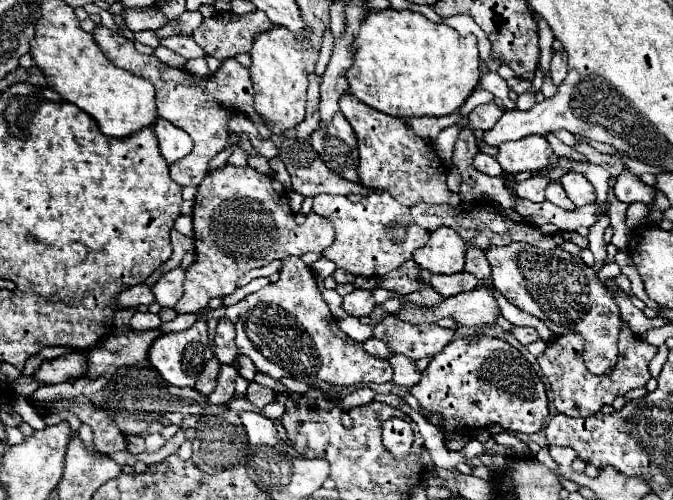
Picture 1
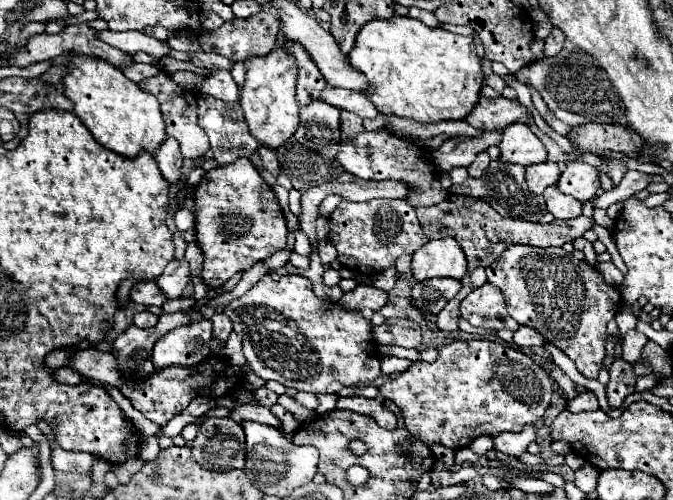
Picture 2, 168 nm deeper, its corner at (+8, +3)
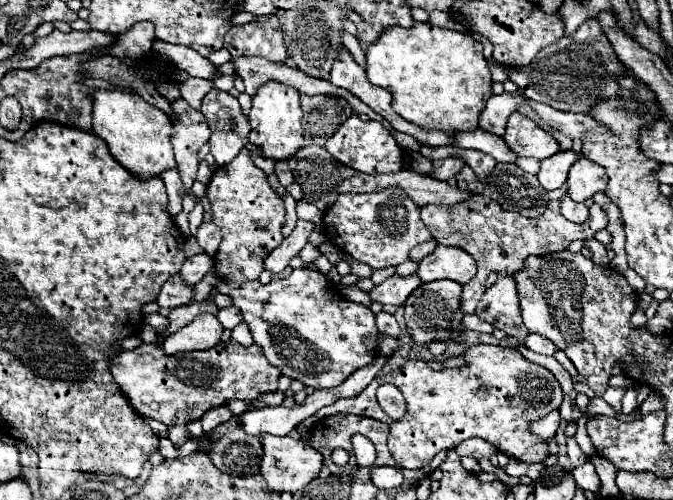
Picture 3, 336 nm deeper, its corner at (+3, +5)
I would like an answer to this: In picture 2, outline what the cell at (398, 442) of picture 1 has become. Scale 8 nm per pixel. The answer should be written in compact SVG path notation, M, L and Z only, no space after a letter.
M475 339L443 345L433 363L415 361L405 373L381 385L381 397L341 397L337 407L373 417L383 429L397 429L397 417L383 406L389 399L403 411L405 427L415 439L463 449L475 437L521 431L527 423L537 423L551 403L551 391L549 375L533 359L513 347Z

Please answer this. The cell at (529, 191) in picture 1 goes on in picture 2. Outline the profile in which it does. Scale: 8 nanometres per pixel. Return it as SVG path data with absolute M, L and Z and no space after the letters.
M545 161L545 163L537 163L537 165L529 165L525 169L525 177L527 177L527 187L541 195L545 191L545 187L557 183L561 175L561 169L557 163L551 163L551 161Z

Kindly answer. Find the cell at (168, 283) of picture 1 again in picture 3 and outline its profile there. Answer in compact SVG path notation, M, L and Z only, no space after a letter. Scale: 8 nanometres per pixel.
M202 253L202 255L194 255L190 259L186 259L182 271L180 271L180 277L188 283L188 285L196 285L204 275L206 271L212 267L212 257Z

